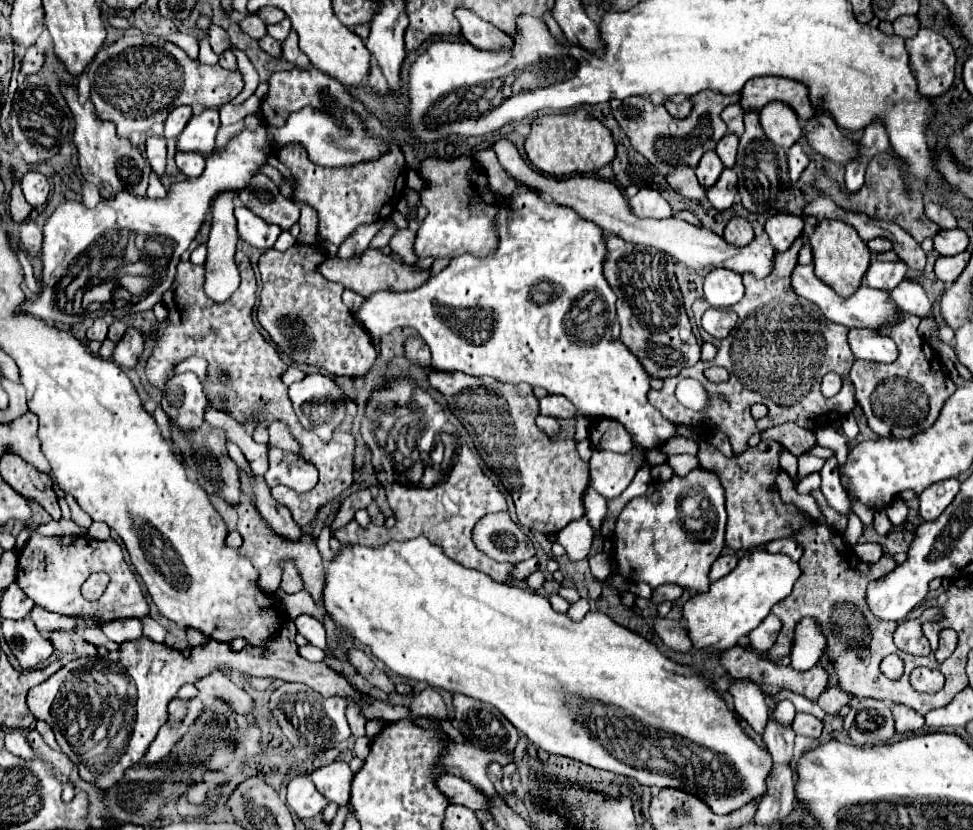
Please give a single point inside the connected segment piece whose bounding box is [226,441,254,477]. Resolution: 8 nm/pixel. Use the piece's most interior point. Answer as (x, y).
(235, 454)

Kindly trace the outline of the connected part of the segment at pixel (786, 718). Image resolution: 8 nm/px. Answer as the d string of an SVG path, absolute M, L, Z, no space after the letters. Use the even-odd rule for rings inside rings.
M781 701L773 712L773 718L777 724L783 724L783 726L789 726L795 718L796 710L793 708L793 704L790 701Z

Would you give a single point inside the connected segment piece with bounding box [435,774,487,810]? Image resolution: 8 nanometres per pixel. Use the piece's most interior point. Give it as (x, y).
(457, 790)

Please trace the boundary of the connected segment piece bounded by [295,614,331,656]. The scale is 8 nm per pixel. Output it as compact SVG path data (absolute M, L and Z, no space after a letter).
M303 614L303 616L295 618L295 626L297 626L297 632L299 632L309 644L323 648L323 652L325 652L327 656L331 656L331 652L329 652L329 648L327 648L327 642L325 642L325 628L323 628L323 624L321 624L317 618L311 618L311 616Z

